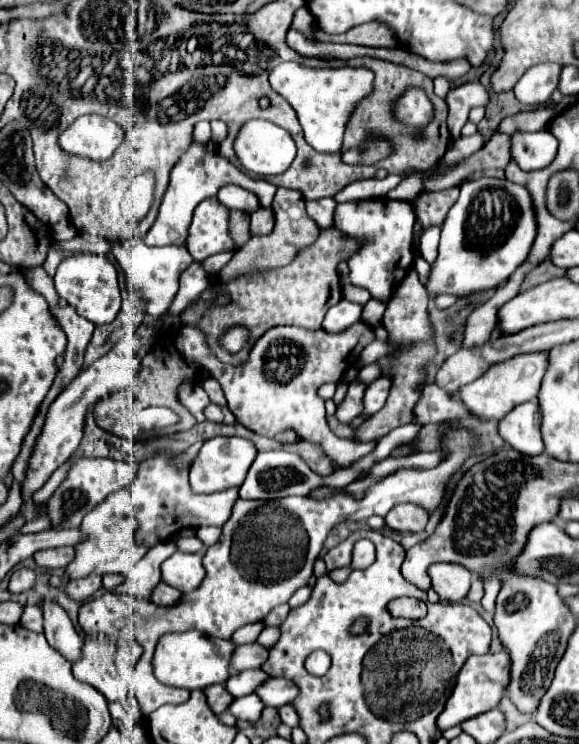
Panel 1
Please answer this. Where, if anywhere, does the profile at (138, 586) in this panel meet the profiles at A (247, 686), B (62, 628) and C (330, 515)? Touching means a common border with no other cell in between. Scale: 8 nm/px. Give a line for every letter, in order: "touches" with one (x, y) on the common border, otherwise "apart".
A: apart
B: apart
C: touches (141, 599)

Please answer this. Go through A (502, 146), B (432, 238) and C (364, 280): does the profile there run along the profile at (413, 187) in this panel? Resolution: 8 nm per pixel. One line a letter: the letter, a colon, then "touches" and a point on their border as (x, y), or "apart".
A: touches (423, 180)
B: apart
C: touches (398, 199)

